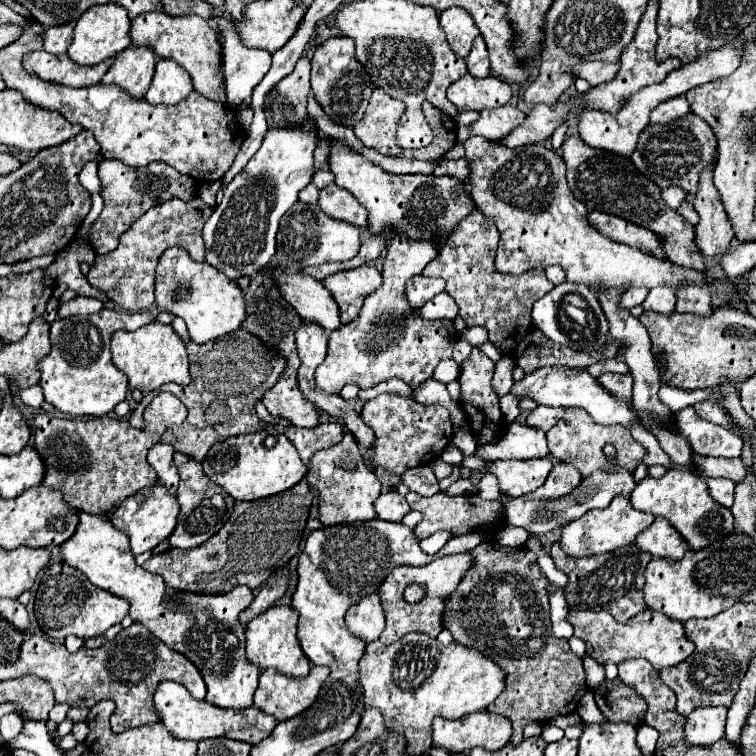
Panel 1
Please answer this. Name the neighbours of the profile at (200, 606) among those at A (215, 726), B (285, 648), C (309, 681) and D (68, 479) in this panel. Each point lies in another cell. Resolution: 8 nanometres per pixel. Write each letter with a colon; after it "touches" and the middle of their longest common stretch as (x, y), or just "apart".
A: touches (227, 707)
B: touches (245, 651)
C: touches (256, 688)
D: touches (94, 514)

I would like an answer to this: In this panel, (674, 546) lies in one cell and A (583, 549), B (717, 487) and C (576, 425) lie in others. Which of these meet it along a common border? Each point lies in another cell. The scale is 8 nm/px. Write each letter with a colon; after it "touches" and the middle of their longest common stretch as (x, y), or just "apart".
A: touches (643, 529)
B: apart
C: apart

